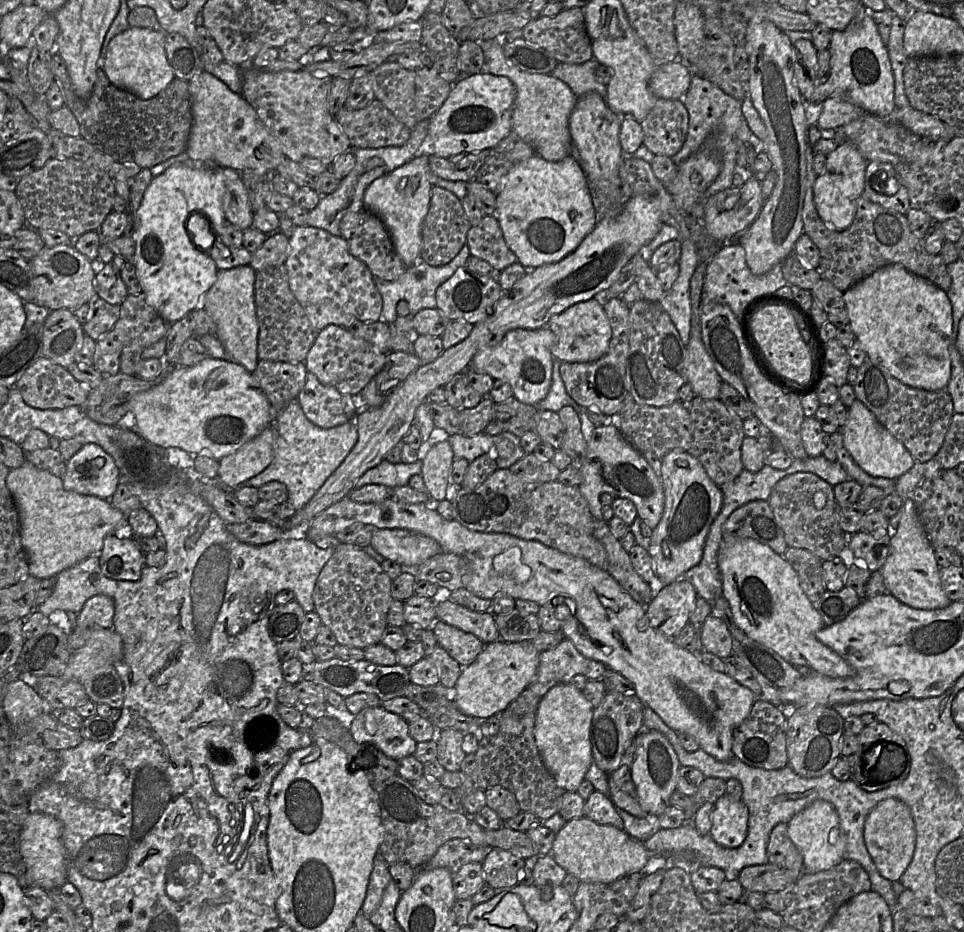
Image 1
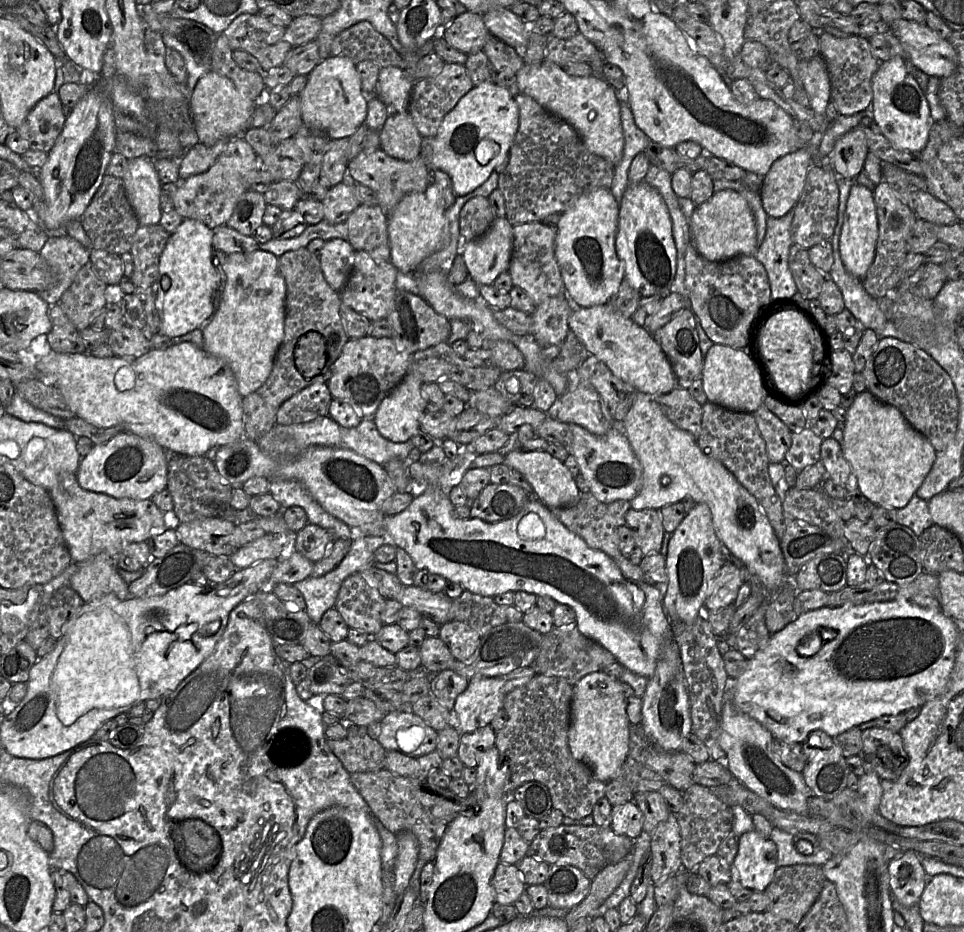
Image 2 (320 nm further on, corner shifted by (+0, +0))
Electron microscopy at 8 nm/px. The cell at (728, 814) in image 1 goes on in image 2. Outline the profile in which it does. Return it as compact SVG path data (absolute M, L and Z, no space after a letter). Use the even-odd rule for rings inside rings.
M755 830L742 834L732 867L735 877L745 888L765 891L778 868L775 843Z

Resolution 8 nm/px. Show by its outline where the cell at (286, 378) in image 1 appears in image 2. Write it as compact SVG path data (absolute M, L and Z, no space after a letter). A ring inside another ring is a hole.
M314 383L287 399L277 411L276 423L291 425L328 416L332 395L326 383Z

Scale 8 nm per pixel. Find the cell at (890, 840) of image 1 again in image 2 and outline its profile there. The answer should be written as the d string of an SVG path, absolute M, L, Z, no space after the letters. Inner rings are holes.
M912 850L888 862L892 897L904 906L918 905L920 897L932 878L926 874L918 854Z

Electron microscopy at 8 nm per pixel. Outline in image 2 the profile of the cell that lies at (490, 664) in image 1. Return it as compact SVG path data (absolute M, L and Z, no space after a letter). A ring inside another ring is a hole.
M475 676L467 689L457 696L454 710L459 720L459 732L473 733L490 725L503 708L506 697L501 677Z

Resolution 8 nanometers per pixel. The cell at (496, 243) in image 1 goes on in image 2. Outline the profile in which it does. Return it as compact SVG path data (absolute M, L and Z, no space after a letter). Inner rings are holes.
M540 222L513 226L513 250L508 273L514 286L525 290L535 305L554 296L564 296L566 289L555 256L556 228Z

